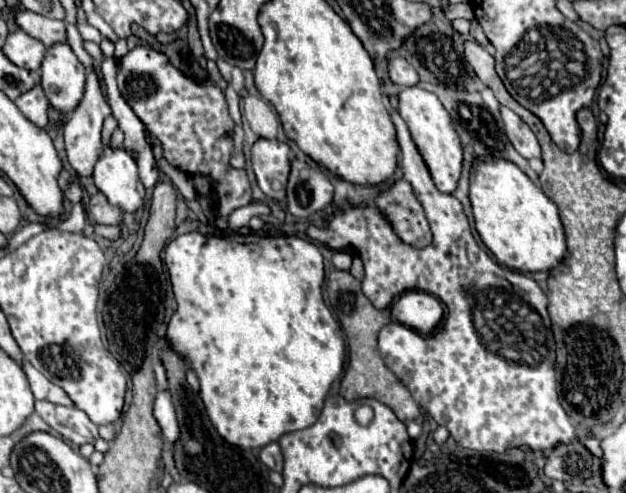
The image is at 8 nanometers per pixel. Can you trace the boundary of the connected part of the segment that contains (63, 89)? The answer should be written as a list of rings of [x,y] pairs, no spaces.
[[[67,42],[47,48],[41,64],[41,86],[53,108],[71,112],[81,100],[85,84],[85,66],[77,60]]]

